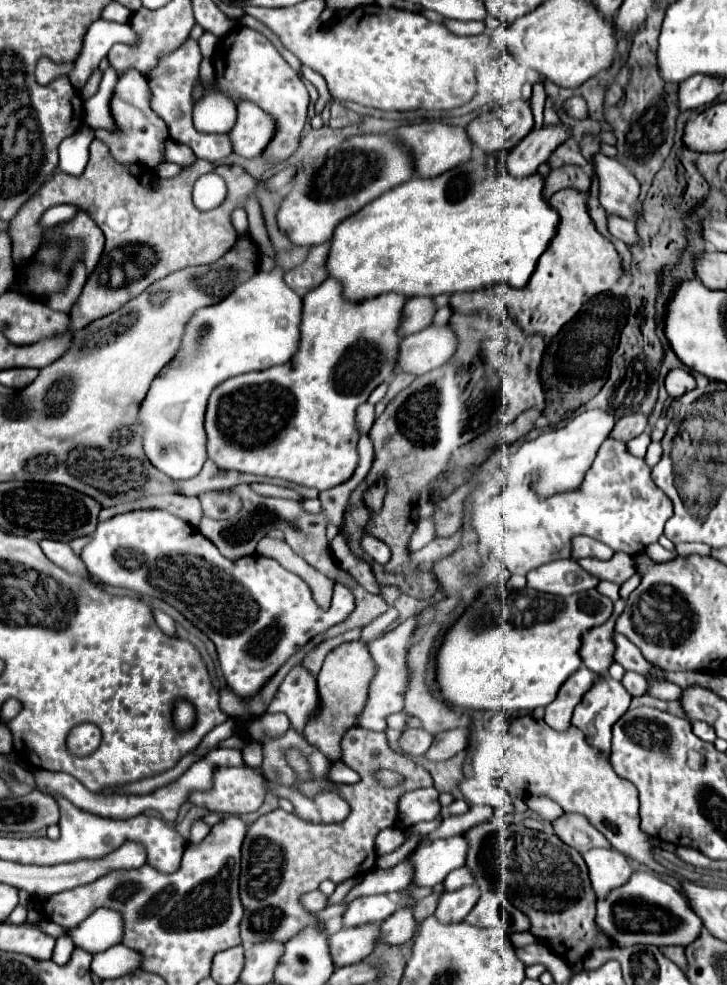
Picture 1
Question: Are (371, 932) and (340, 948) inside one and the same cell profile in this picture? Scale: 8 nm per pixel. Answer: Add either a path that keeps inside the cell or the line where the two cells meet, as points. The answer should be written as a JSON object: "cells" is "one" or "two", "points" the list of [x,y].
{"cells":"one","points":[[338,943]]}

